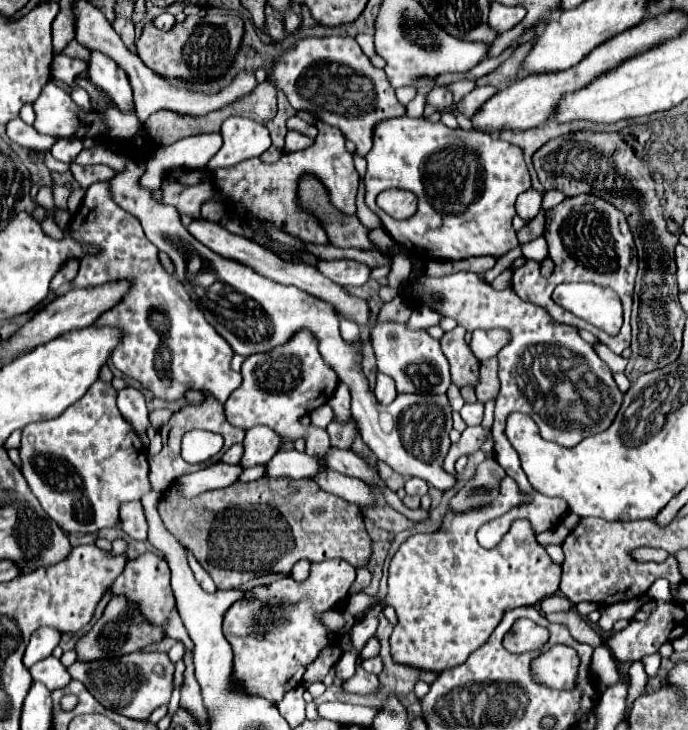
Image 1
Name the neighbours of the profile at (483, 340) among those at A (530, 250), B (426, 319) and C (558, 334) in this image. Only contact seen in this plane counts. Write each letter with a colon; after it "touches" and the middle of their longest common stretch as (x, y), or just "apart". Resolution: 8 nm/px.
A: apart
B: apart
C: touches (496, 328)

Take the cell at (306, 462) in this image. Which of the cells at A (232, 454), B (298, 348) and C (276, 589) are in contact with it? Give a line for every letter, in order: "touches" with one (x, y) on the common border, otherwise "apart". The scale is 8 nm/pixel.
A: apart
B: touches (312, 456)
C: apart

